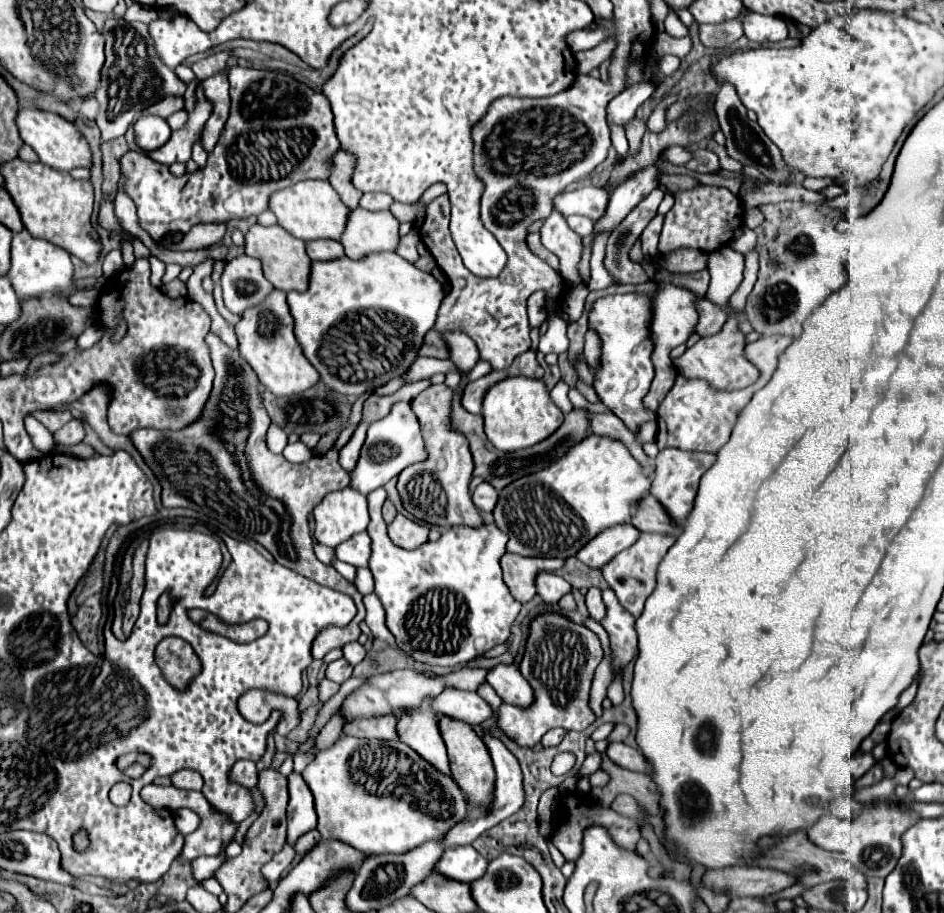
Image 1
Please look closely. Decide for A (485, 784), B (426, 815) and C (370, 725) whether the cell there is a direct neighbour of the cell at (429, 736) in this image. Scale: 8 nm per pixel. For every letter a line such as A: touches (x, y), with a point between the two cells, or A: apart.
A: touches (444, 744)
B: touches (423, 757)
C: touches (396, 729)

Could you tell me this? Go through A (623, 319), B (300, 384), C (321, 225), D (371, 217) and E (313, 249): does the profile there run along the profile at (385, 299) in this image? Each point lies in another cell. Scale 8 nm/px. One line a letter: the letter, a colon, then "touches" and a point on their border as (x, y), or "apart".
A: apart
B: touches (298, 341)
C: apart
D: touches (368, 254)
E: touches (328, 259)

